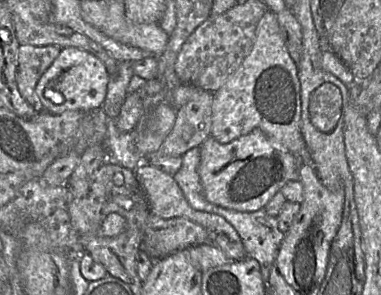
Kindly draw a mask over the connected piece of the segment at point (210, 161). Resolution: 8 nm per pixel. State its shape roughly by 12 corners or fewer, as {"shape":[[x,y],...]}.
{"shape":[[254,129],[210,135],[198,172],[208,202],[264,209],[300,164]]}

